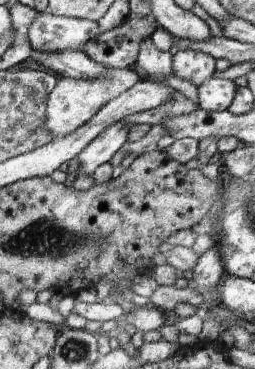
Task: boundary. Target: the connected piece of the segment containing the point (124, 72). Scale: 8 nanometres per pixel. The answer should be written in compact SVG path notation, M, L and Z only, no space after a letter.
M109 67L107 77L95 79L73 79L61 77L51 92L47 104L46 125L54 138L68 136L77 128L86 124L97 112L112 99L123 95L130 90L141 78L136 74L134 68L117 69Z

